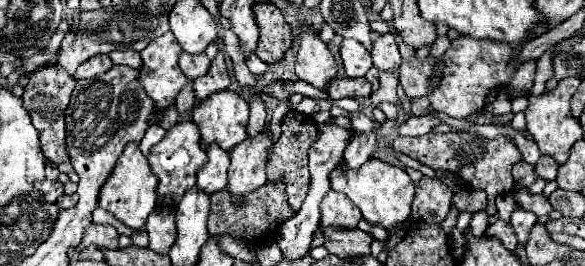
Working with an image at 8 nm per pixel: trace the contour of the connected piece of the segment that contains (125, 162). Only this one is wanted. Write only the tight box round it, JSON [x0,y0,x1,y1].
[99,142,157,230]

